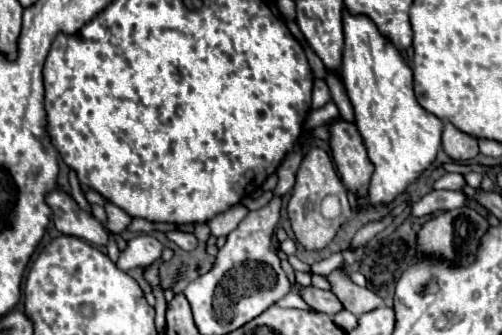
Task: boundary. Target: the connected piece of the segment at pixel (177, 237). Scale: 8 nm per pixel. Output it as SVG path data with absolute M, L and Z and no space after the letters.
M174 230L166 233L166 236L185 251L192 251L198 245L198 240L192 233L183 233L179 230Z

